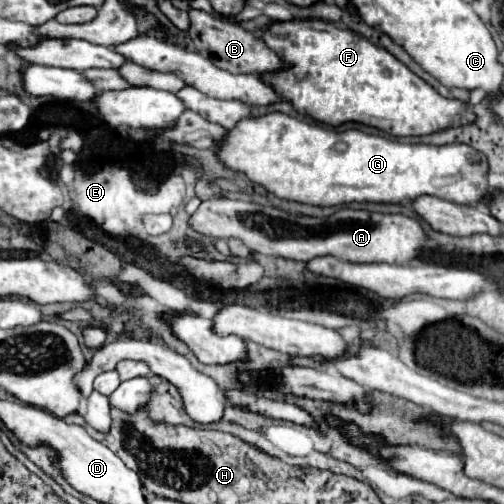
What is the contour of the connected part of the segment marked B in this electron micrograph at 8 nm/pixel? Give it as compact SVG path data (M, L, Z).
M189 10L191 16L191 28L189 28L189 36L193 38L193 46L195 50L211 60L217 68L223 68L227 72L233 74L269 74L269 72L279 72L285 70L287 64L255 34L251 34L249 30L241 28L239 24L231 24L231 22L223 22L213 18L207 12L199 12L199 10Z

